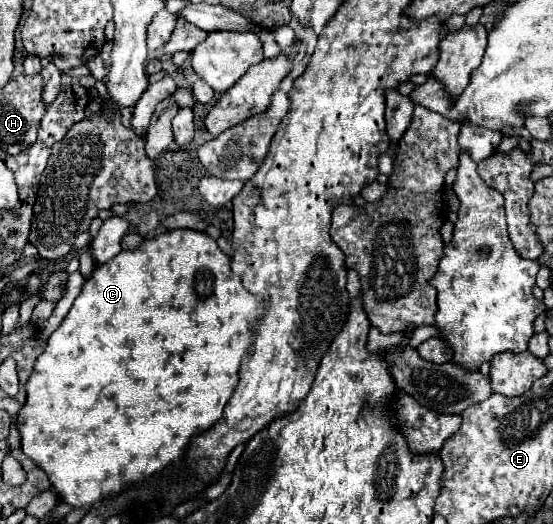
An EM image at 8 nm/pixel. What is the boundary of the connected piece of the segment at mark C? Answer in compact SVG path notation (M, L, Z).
M169 230L159 234L157 238L143 240L137 250L119 252L107 264L97 266L91 278L85 280L83 290L75 298L69 314L63 318L59 328L49 336L43 352L35 360L33 372L25 386L27 402L19 410L17 418L23 454L29 456L47 474L47 478L51 478L51 486L65 504L73 508L95 506L105 498L117 496L119 492L131 488L133 484L151 478L153 474L163 472L167 466L185 456L193 436L207 432L223 416L223 408L231 398L239 380L237 370L241 358L249 346L249 320L255 318L263 308L261 298L243 288L239 276L231 272L229 264L231 264L229 256L225 256L219 250L217 242L209 234L197 230Z

